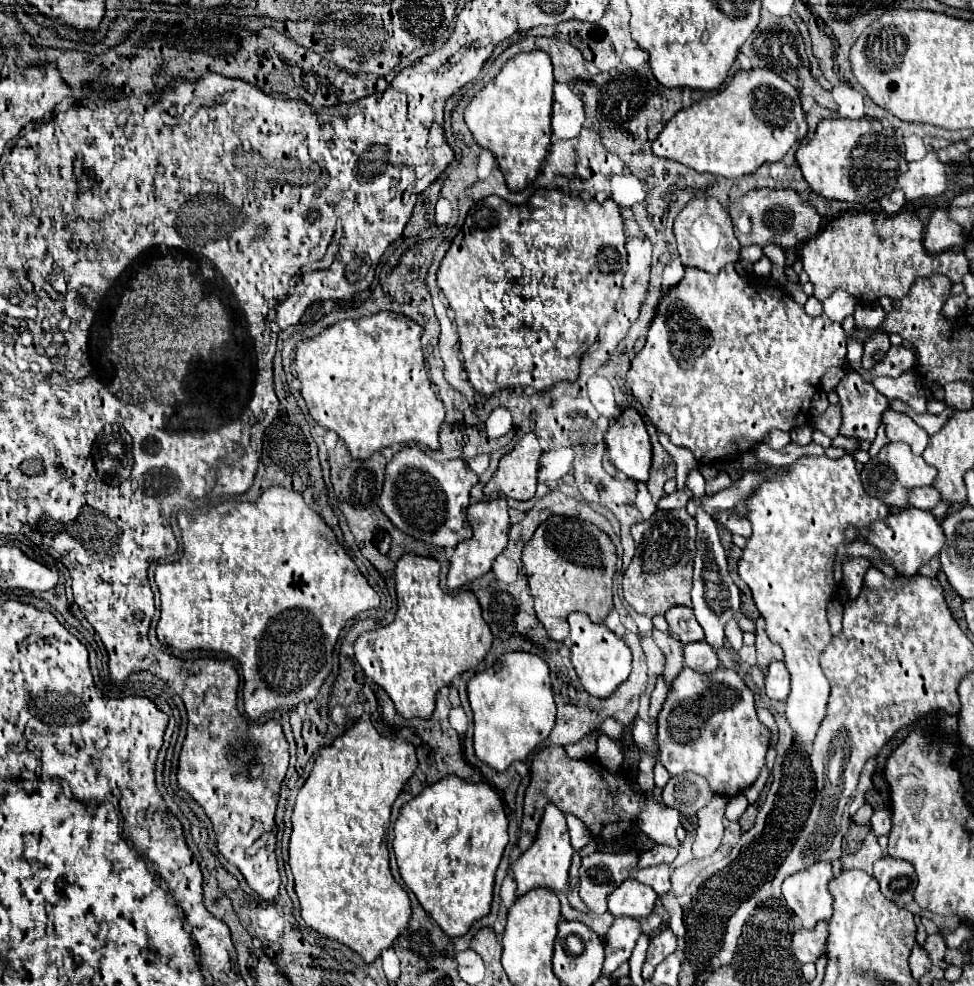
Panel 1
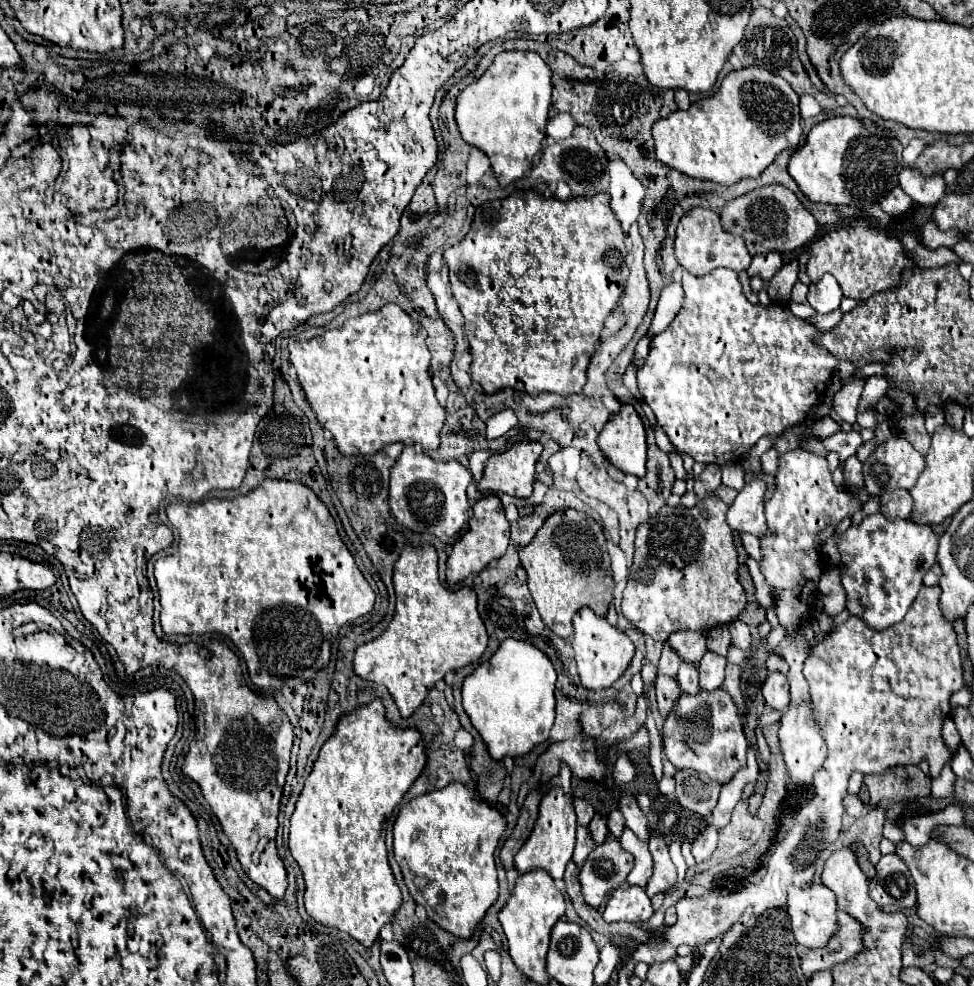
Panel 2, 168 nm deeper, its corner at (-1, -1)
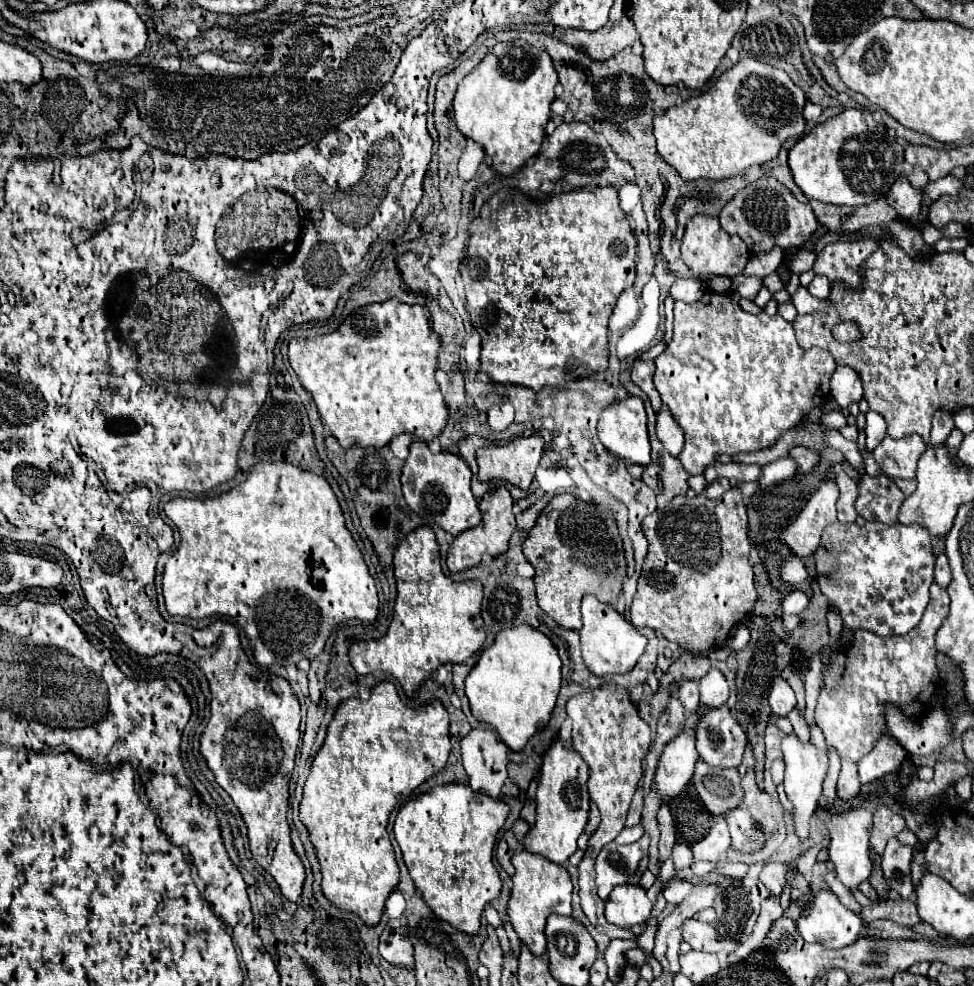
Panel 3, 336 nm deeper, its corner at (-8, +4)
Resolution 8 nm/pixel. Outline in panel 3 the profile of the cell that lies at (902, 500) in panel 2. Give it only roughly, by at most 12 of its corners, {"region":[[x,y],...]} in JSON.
{"region":[[864,475],[854,507],[894,525],[904,493],[888,477]]}

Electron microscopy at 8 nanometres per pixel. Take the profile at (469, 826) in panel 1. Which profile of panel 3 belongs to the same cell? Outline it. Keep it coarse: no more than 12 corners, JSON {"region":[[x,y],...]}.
{"region":[[450,783],[394,837],[432,913],[476,935],[502,799]]}

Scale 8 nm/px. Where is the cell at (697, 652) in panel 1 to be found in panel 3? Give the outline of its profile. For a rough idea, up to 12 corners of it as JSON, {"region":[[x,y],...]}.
{"region":[[686,681],[676,697],[684,711],[692,713],[698,707],[698,683]]}

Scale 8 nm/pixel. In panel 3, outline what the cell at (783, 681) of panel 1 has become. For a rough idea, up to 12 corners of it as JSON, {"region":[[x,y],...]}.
{"region":[[782,677],[774,679],[768,703],[778,717],[796,707],[794,691]]}

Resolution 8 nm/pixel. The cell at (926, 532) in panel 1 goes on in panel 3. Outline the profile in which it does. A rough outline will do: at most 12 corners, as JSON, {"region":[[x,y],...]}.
{"region":[[834,521],[818,585],[848,629],[918,625],[934,581],[920,525]]}

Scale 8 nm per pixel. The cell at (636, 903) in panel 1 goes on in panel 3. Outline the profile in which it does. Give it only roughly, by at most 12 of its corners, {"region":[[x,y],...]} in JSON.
{"region":[[618,885],[606,899],[616,927],[646,923],[652,901],[640,885]]}

